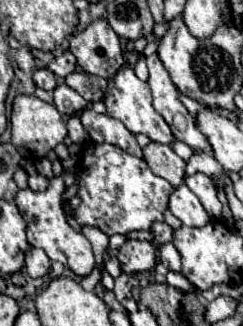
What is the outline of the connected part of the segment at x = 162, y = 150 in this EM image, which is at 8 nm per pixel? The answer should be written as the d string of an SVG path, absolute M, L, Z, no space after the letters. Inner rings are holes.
M150 142L144 148L144 160L156 176L168 180L172 186L182 184L186 174L186 162L172 150L170 144Z

